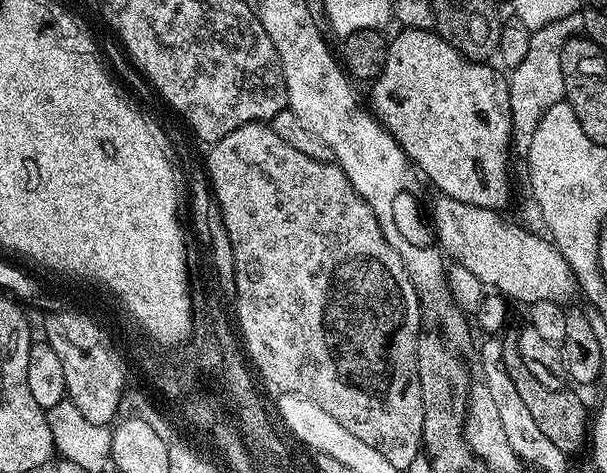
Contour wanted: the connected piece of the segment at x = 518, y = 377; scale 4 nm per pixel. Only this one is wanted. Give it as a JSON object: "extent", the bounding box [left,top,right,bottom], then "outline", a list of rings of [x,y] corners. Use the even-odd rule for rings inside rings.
{"extent":[503,343,589,454],"outline":[[[504,343],[503,365],[507,368],[509,378],[513,380],[513,386],[517,386],[517,395],[520,396],[521,402],[525,402],[533,422],[537,422],[537,430],[541,430],[541,434],[545,434],[545,438],[549,438],[549,442],[553,442],[553,446],[557,446],[557,450],[565,454],[579,452],[582,448],[584,451],[589,440],[589,408],[587,412],[582,398],[563,388],[549,390],[549,386],[541,386],[541,382],[537,382],[537,378],[533,378],[533,374],[525,370],[518,343]]]}

